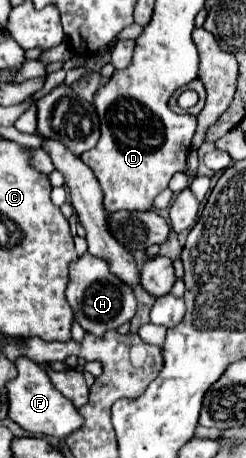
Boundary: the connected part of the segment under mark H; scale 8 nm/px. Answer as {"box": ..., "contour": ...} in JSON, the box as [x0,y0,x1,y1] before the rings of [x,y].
{"box":[66,252,136,338],"contour":[[[90,252],[78,256],[74,262],[70,262],[70,282],[66,288],[68,302],[74,308],[76,322],[84,328],[84,332],[90,332],[92,336],[102,338],[108,330],[116,330],[122,324],[130,322],[136,314],[136,296],[134,290],[118,276],[114,276],[106,264],[106,260],[92,256]]]}

